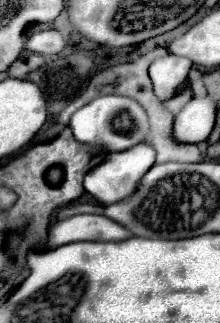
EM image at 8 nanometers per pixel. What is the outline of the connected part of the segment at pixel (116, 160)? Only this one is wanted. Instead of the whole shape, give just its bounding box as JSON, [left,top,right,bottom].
[84,144,156,204]

